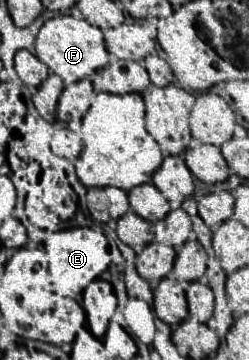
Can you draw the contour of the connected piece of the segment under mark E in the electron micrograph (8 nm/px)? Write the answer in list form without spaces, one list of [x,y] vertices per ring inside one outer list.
[[[77,227],[53,233],[44,247],[37,247],[47,263],[47,285],[53,293],[59,293],[63,297],[81,293],[93,279],[101,277],[103,271],[107,271],[111,263],[109,255],[109,243],[103,231],[91,229],[91,227]]]

